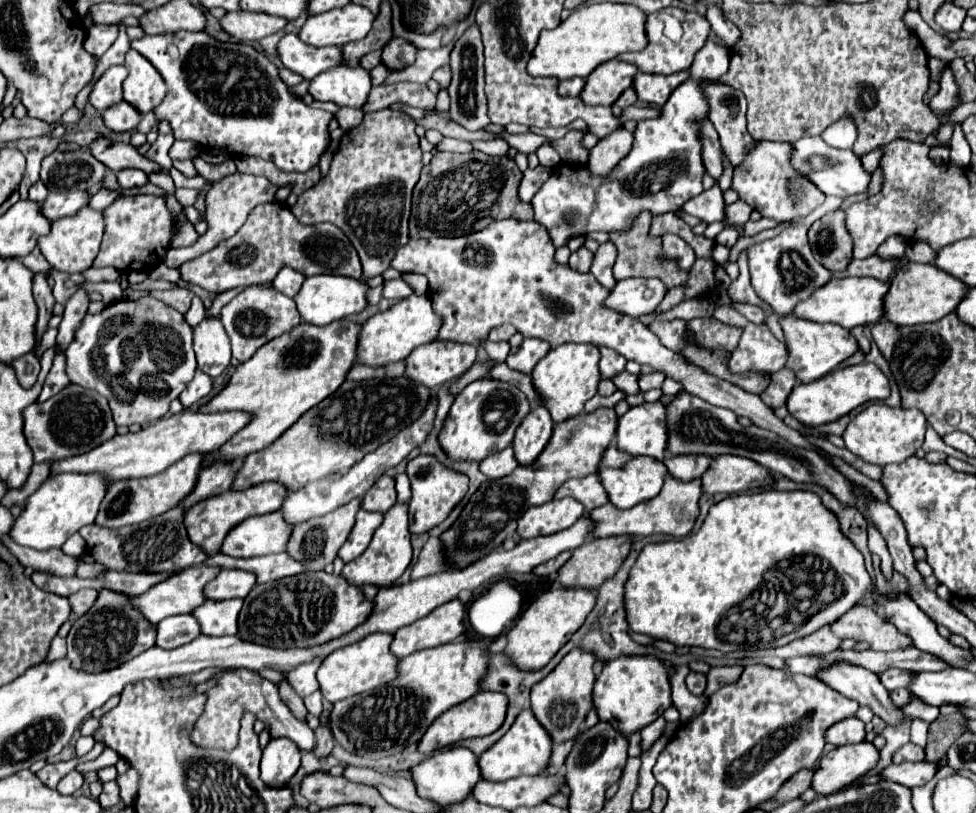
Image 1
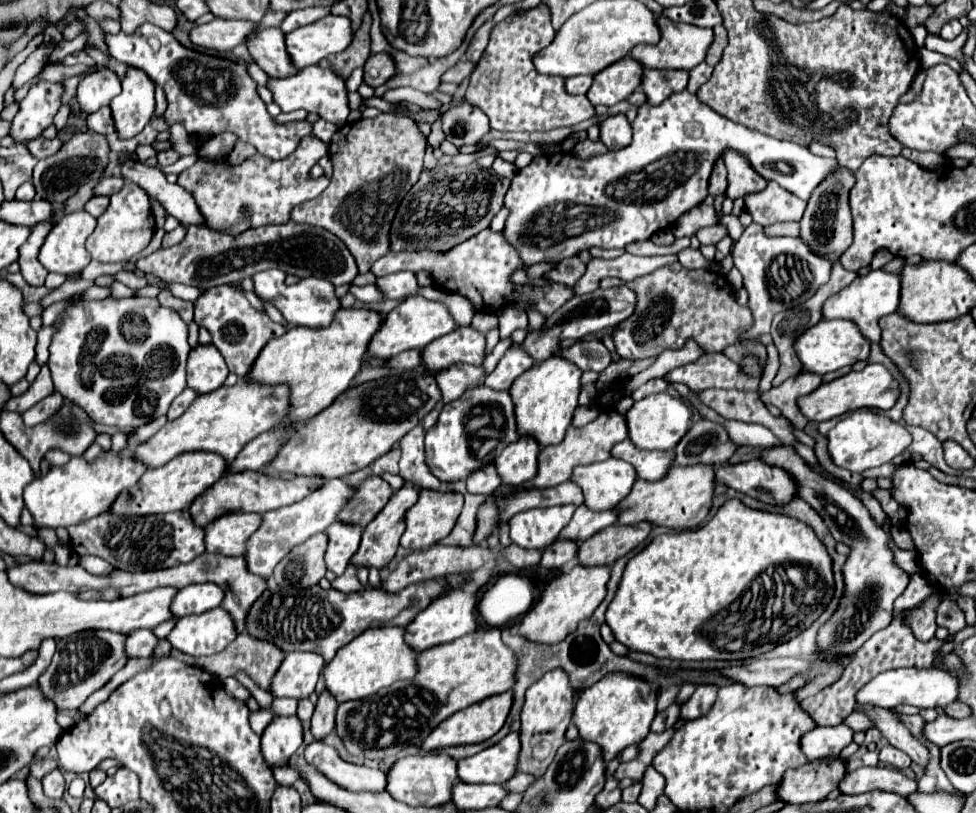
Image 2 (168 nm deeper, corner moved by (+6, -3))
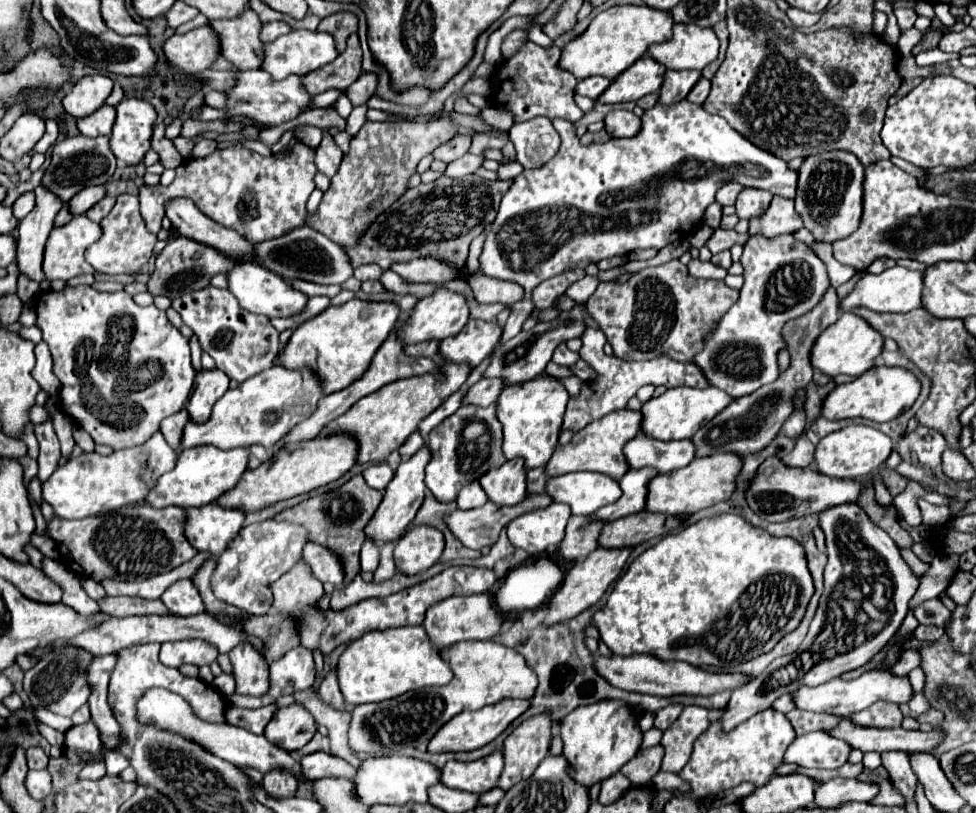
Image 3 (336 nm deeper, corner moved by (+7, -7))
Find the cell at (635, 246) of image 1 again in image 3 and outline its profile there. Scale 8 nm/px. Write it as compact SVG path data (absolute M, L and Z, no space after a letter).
M672 259L658 267L646 267L630 275L624 283L600 283L594 295L586 301L590 317L598 323L608 343L614 349L614 355L626 361L642 361L668 355L676 361L690 361L704 347L704 337L716 327L714 323L738 301L738 291L730 289L724 281L712 279L694 279L688 273L688 267L678 259Z

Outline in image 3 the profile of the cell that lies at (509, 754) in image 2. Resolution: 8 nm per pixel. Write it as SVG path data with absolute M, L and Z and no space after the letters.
M500 751L472 763L448 761L440 769L440 783L468 793L484 793L496 787L502 767L504 767L504 757Z

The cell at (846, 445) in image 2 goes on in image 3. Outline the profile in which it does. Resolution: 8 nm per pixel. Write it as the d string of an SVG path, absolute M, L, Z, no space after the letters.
M848 425L820 439L814 451L814 465L822 475L828 475L828 477L858 479L878 469L878 465L888 459L890 451L892 451L892 439L882 431L866 425Z

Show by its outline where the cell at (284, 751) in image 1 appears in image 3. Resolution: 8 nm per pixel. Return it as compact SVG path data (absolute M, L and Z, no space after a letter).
M292 703L288 707L276 707L264 735L284 751L302 749L316 733L316 721L312 713L300 705Z

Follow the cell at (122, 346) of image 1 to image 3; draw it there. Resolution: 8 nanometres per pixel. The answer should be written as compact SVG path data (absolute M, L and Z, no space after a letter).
M78 285L78 287L64 287L62 291L42 291L34 303L36 307L36 327L42 331L42 339L48 343L52 357L54 357L54 375L60 379L62 387L60 387L60 409L70 415L84 431L88 431L88 435L94 439L96 445L108 445L112 449L126 449L126 447L136 447L142 445L146 439L150 439L150 435L154 435L160 429L160 421L178 413L184 407L184 401L188 399L192 385L194 385L194 377L196 371L190 365L190 347L188 347L188 339L184 339L180 335L180 331L166 319L166 313L156 309L154 305L150 307L140 307L132 301L132 297L126 291L118 291L118 293L100 293L92 287L86 285Z

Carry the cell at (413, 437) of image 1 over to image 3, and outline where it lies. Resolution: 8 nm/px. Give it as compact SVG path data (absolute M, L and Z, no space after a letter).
M266 519L262 523L254 523L244 527L242 533L238 533L230 545L226 545L226 551L222 555L216 555L216 567L212 573L212 591L214 595L228 603L238 607L240 611L248 615L264 615L272 607L272 591L270 585L278 581L294 563L300 559L302 547L306 543L306 529L302 525L294 523L278 523L274 519Z

